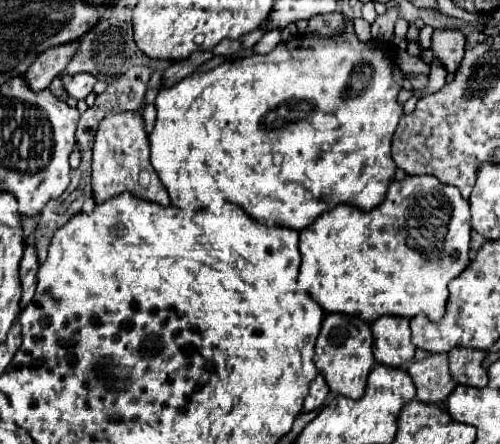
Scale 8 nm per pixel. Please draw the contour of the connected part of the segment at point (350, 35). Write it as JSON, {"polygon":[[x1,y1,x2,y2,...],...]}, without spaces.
{"polygon":[[348,19,346,21,346,35,338,35,338,39,318,39,312,35,306,45,294,47,290,41,282,41,276,45,274,51,266,55,252,55,236,61,224,61,222,65,210,69,210,71,194,71,192,75,184,77,182,81,162,87,158,97,156,97,156,125,154,131,150,133,150,143,152,143,152,167,156,169,162,185,170,193,170,203,174,207,186,209,186,211,196,211,196,209,210,209,214,213,220,213,220,207,226,201,232,201,240,205,248,215,254,219,262,219,262,223,276,223,276,225,286,225,296,231,306,229,314,219,336,207,338,203,348,203,356,205,360,209,370,211,372,207,380,205,388,185,394,179,394,173,398,167,394,167,394,159,390,159,390,145,392,145,392,135,396,131,396,125,400,117,404,115,402,105,398,103,398,93,400,85,394,81,394,61,390,59,390,49,386,47,384,41,360,41,354,33,354,23]]}

